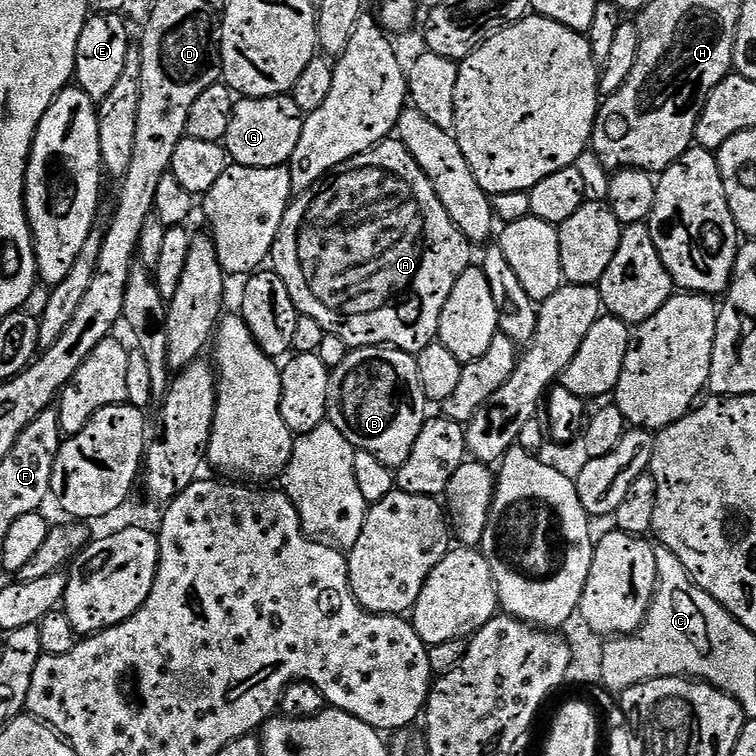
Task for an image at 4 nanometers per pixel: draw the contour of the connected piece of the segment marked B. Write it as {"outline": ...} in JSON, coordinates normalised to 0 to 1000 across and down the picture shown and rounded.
{"outline":[[[504,458],[500,460],[468,460],[459,474],[438,493],[434,504],[434,549],[433,554],[466,587],[467,594],[495,601],[500,611],[512,619],[526,622],[542,606],[542,595],[548,595],[548,585],[553,585],[553,574],[569,554],[569,530],[558,516],[558,505],[553,500],[550,472],[544,466],[529,460]]]}

